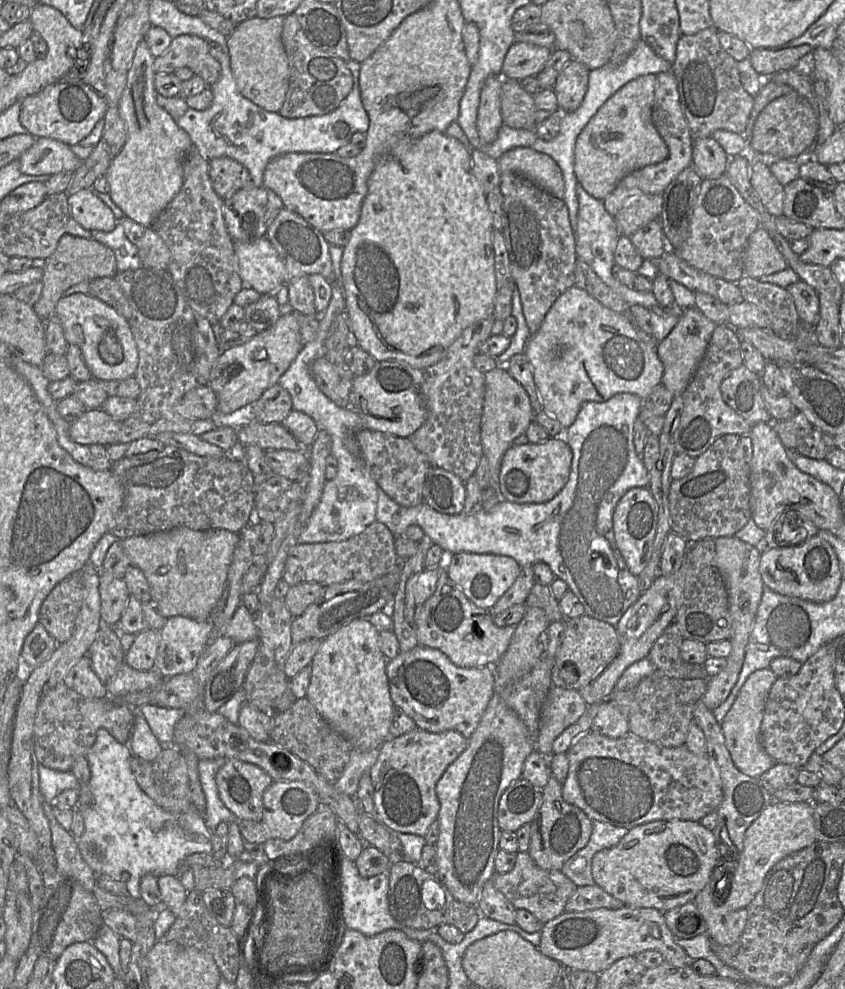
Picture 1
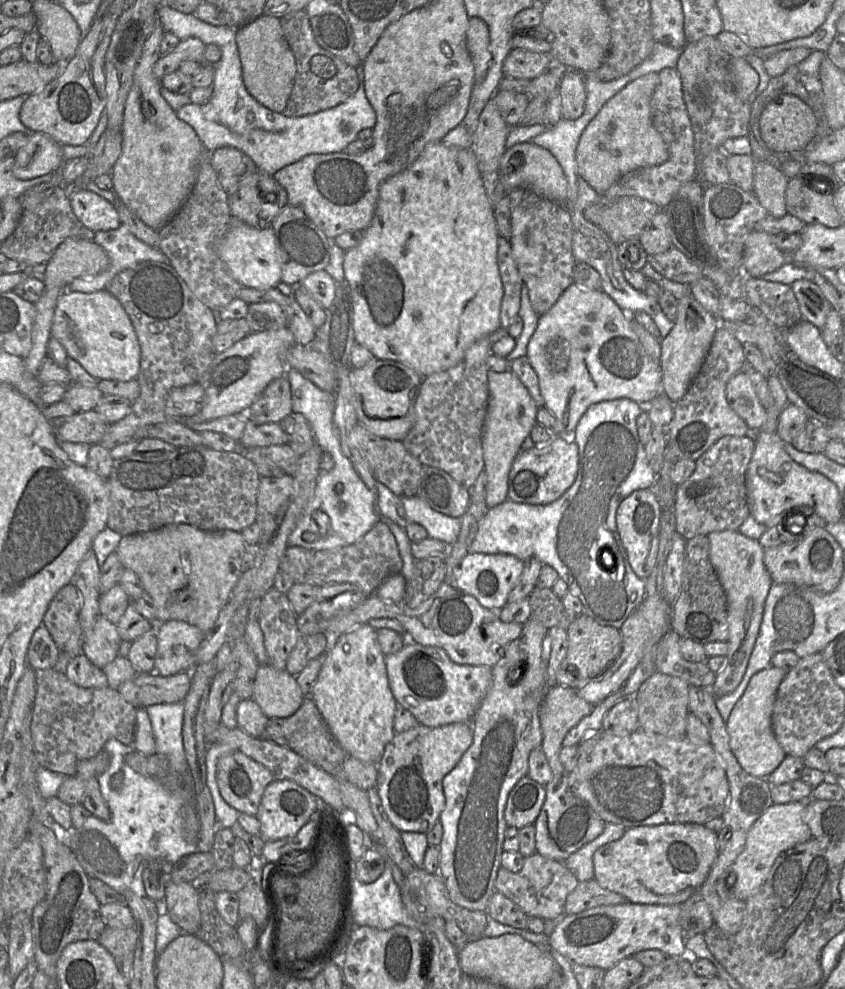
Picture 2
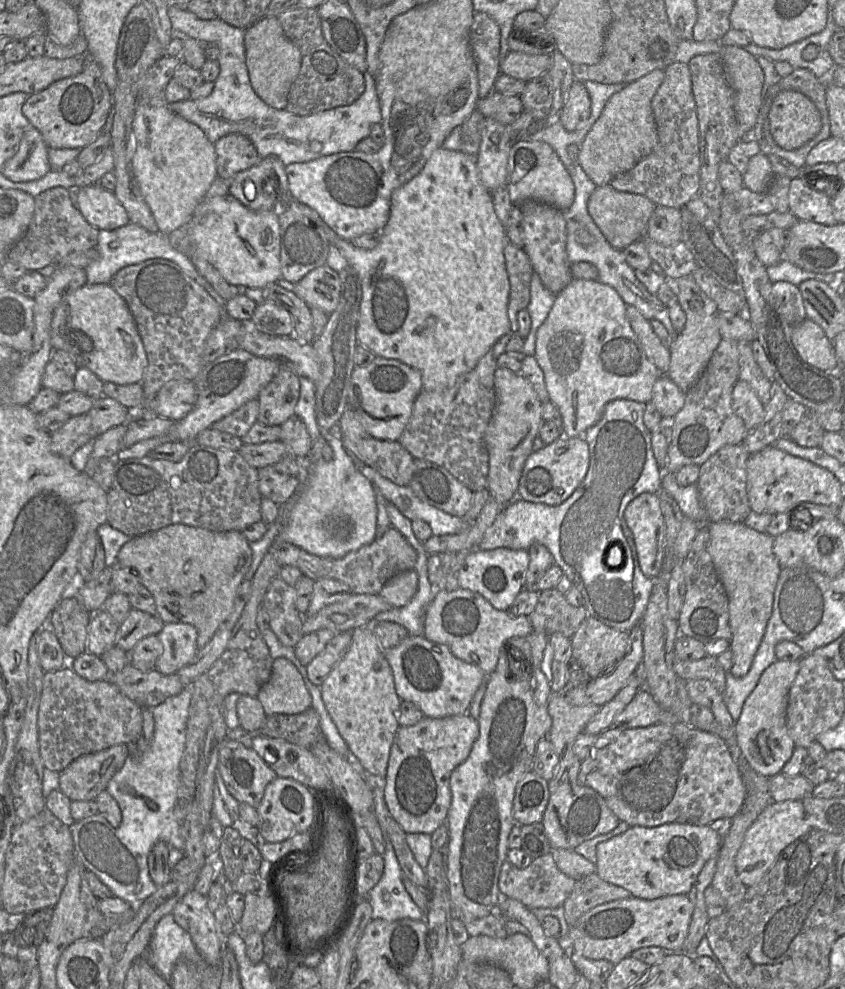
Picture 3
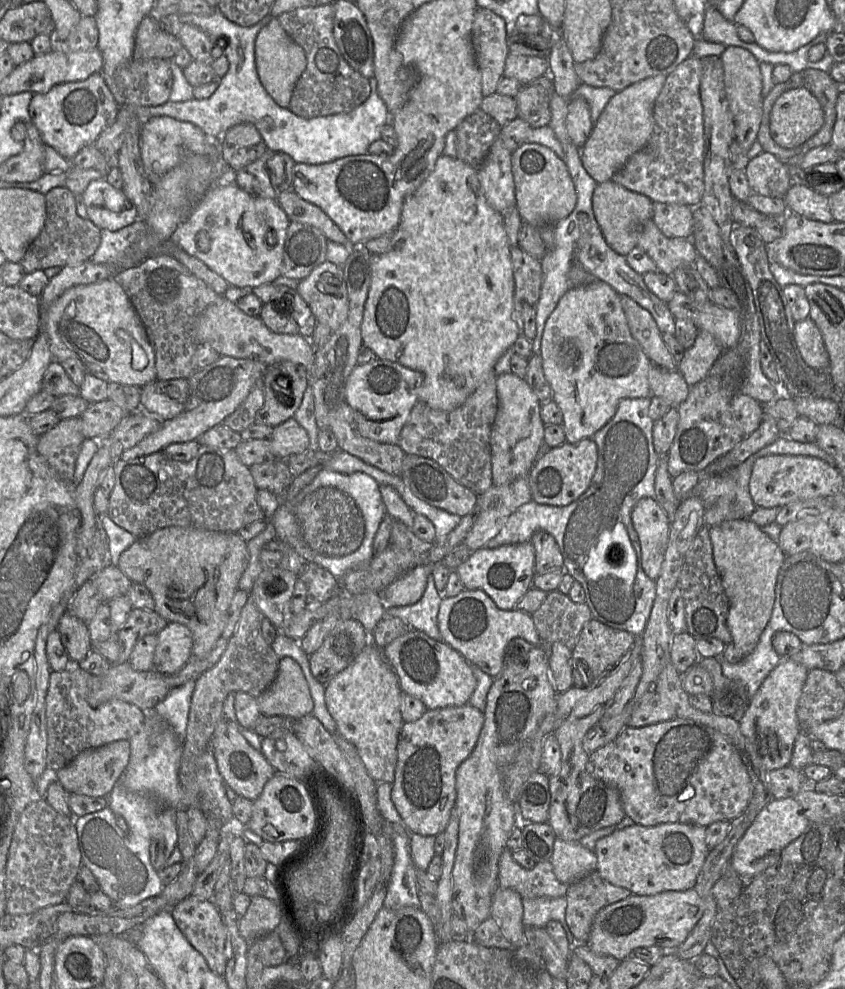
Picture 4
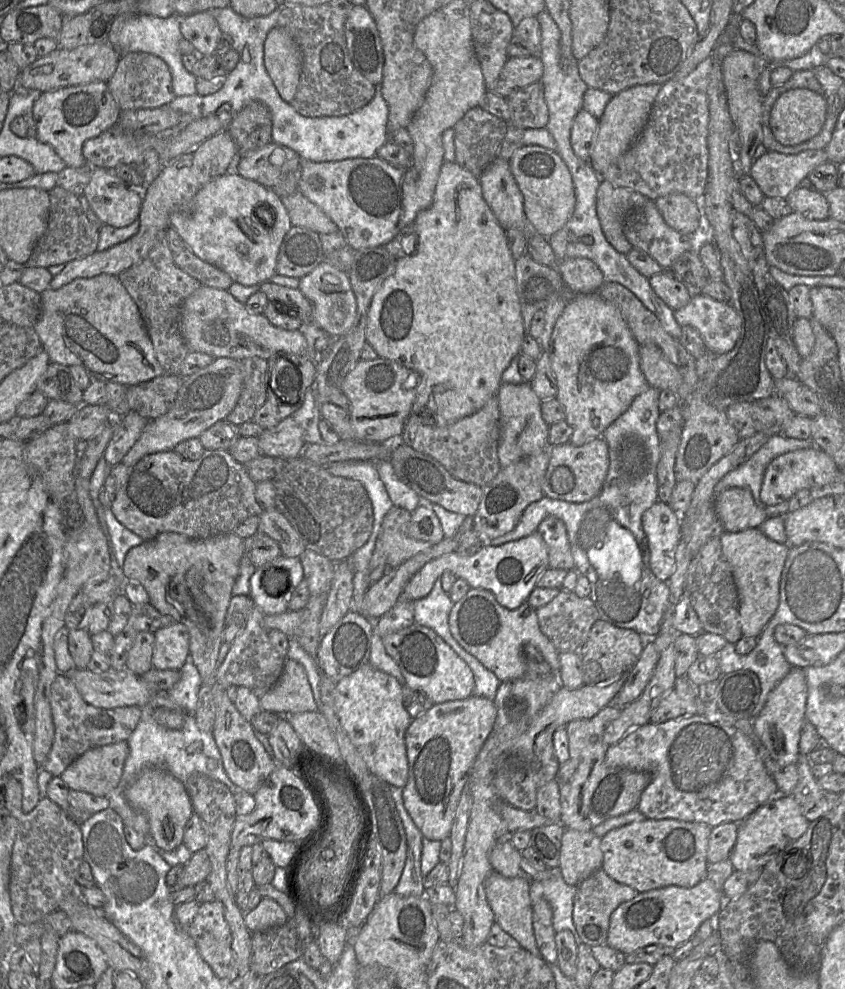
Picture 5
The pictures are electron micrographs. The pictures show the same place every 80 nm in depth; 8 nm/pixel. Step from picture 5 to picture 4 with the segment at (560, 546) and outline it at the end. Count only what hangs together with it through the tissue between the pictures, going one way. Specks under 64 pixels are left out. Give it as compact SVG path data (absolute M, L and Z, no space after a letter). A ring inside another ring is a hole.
M537 531L530 541L535 549L535 575L563 569L563 556L551 534Z

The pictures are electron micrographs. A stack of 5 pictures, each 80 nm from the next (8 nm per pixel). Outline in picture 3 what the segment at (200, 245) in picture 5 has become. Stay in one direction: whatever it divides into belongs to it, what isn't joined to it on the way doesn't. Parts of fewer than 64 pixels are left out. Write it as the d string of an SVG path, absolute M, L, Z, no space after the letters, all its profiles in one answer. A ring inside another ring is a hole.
M228 194L228 210L208 215L203 223L193 228L191 234L198 254L214 266L228 283L239 287L240 292L246 288L259 288L275 283L281 278L278 210L253 211Z

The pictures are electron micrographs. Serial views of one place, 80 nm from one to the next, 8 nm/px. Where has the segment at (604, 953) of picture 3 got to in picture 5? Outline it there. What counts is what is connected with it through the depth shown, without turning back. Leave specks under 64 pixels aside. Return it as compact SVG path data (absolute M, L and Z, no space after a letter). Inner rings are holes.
M706 877L690 888L671 885L638 893L611 914L606 945L625 955L648 945L674 950L686 943L705 920L716 915L724 902L721 887Z

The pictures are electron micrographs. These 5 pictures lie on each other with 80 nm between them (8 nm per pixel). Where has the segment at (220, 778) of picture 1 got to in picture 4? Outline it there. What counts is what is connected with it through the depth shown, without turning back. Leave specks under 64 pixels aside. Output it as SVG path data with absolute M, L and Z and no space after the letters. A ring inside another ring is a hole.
M224 716L217 723L211 739L211 751L217 762L217 767L237 796L255 801L261 794L266 782L276 770L264 757L260 750L252 747L242 734L242 727L237 721L231 721Z

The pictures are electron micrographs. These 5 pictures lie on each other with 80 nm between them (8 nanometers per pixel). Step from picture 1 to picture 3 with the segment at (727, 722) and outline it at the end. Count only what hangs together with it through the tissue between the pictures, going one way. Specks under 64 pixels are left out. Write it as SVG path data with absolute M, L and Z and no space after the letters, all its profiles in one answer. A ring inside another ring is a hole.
M776 660L767 667L746 698L741 714L734 723L737 745L743 757L756 773L767 778L782 771L796 746L788 734L786 710L789 690L799 671L799 661Z

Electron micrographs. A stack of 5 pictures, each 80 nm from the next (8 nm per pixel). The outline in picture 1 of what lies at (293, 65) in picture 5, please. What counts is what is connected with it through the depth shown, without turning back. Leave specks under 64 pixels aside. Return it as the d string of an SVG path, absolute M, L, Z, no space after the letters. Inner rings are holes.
M254 17L236 26L228 37L230 66L239 92L262 109L279 113L289 87L289 62L282 42L284 17Z

